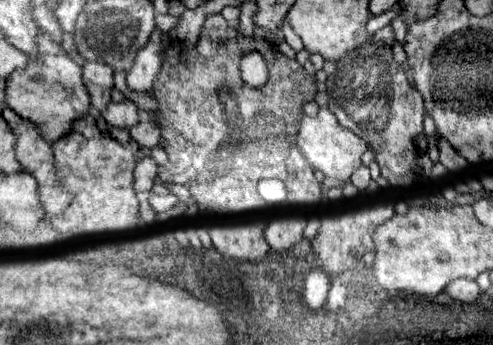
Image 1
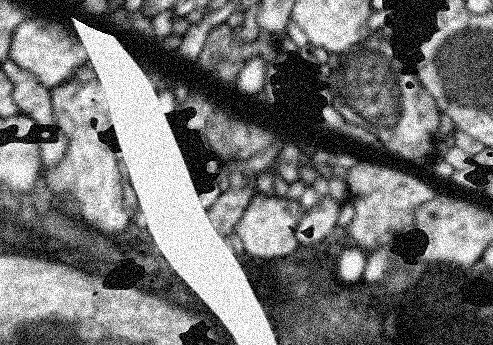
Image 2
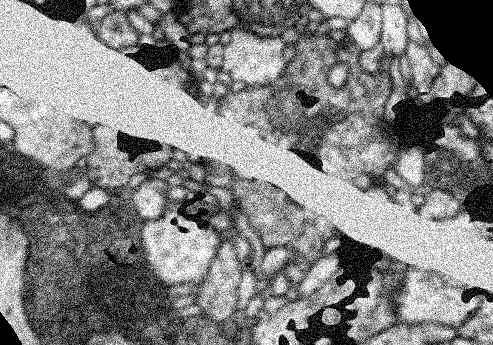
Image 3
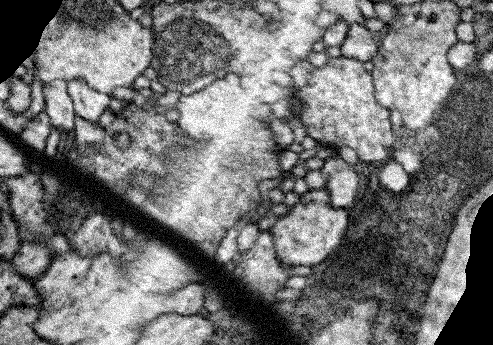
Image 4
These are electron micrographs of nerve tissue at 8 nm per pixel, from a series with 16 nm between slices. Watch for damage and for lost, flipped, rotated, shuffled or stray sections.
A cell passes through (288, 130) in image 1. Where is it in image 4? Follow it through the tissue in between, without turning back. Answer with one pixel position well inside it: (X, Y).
(160, 200)

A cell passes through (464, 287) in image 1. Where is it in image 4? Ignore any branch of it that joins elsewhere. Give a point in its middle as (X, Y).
(461, 55)

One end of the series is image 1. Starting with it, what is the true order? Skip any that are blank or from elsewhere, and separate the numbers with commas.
1, 2, 3, 4

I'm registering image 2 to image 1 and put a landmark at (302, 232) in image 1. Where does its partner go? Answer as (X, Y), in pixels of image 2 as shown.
(335, 223)

